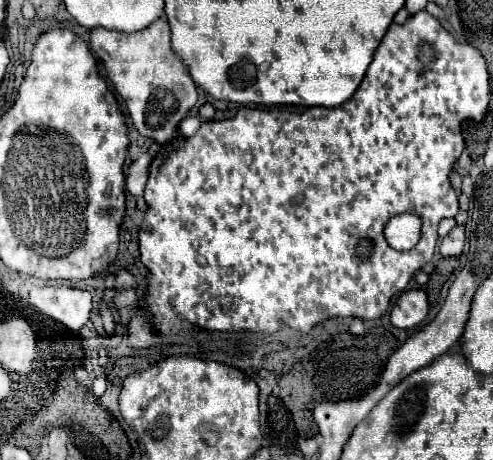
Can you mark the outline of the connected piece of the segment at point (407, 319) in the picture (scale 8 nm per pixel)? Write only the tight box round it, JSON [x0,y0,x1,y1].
[391,289,429,329]

